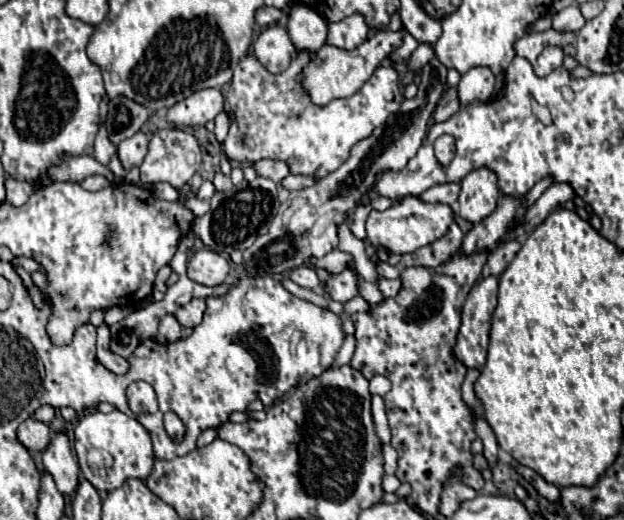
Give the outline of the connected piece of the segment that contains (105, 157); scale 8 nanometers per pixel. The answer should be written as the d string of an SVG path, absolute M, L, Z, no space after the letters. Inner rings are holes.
M101 125L94 141L94 158L107 167L111 157L116 153L116 147L109 141L104 125Z

